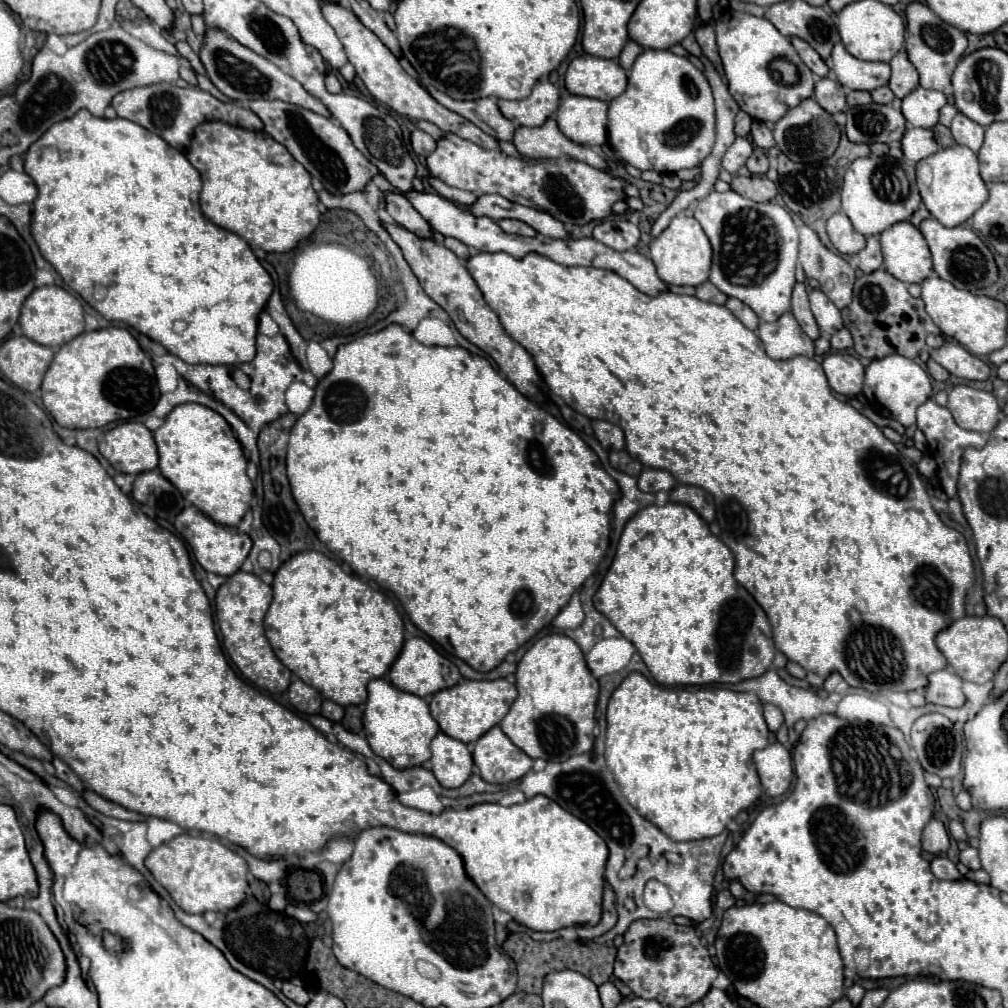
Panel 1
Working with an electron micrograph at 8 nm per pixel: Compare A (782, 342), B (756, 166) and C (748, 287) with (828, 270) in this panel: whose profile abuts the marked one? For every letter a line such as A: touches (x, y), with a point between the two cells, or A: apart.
A: apart
B: apart
C: touches (798, 246)

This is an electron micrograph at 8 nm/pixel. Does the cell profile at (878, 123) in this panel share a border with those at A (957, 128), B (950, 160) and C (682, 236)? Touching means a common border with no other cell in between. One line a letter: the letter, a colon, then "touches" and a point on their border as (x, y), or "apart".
A: apart
B: apart
C: apart

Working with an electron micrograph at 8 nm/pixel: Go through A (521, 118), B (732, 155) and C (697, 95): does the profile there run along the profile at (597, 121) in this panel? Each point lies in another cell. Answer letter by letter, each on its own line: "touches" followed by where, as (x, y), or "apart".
A: touches (557, 106)
B: apart
C: touches (606, 123)

